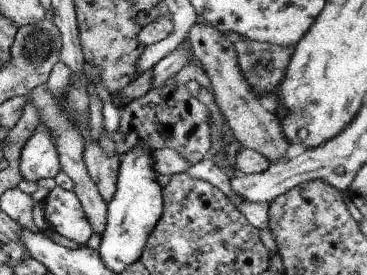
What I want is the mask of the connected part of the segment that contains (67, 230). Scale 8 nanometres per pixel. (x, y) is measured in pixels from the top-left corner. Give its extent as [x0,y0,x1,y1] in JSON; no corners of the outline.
[42,185,93,246]

